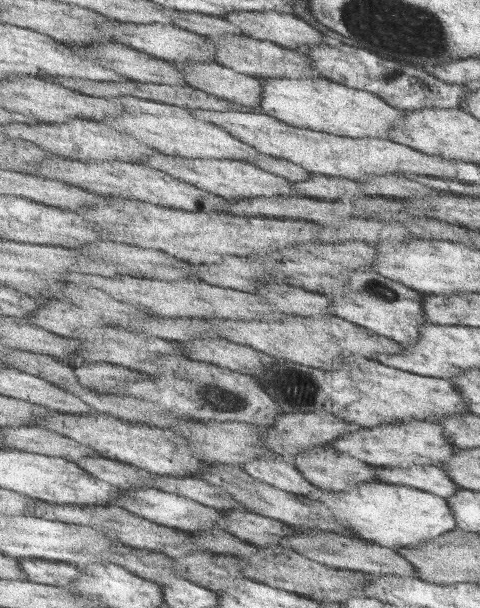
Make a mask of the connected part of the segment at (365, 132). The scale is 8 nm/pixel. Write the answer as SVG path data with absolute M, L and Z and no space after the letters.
M324 77L314 79L260 78L264 97L260 108L277 120L297 128L316 129L349 138L388 139L396 125L406 121L407 111L394 108L380 96L338 84Z

